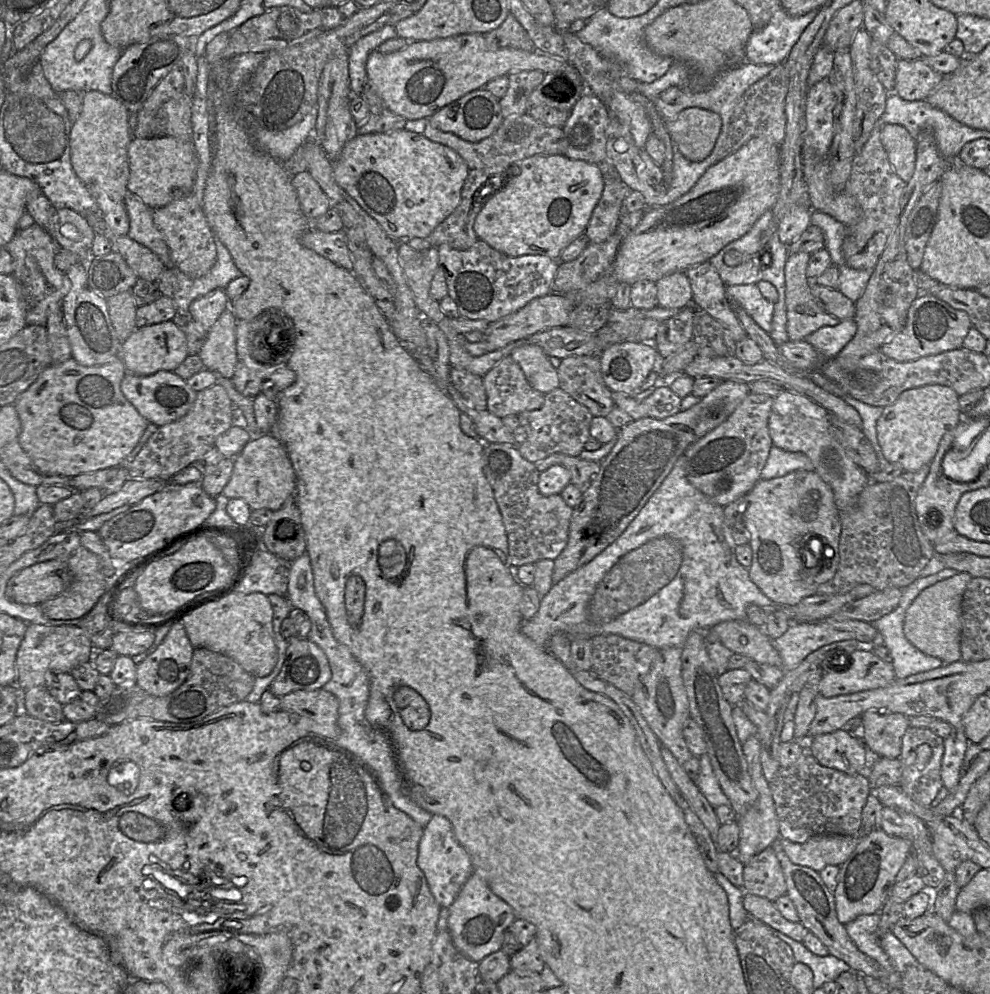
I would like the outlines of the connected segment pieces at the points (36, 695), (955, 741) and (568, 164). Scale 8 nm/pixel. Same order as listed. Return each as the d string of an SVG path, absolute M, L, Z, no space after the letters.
M33 687L23 692L25 714L51 723L64 720L62 704L52 697L45 687Z
M952 727L951 734L943 740L943 744L941 779L943 787L950 792L958 784L964 755L970 743L966 739L963 730L957 730Z
M536 154L515 163L508 170L502 187L481 207L473 230L478 239L507 256L545 255L559 260L561 251L579 234L585 232L591 213L604 187L600 166L562 154Z

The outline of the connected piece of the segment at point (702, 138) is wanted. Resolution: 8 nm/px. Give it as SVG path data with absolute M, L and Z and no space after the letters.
M690 107L666 126L681 154L690 161L701 162L711 154L721 133L722 120L714 112Z

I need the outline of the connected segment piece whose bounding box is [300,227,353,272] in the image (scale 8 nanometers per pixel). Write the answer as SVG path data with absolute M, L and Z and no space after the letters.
M311 227L301 235L300 241L305 247L352 272L353 260L344 230L324 232Z

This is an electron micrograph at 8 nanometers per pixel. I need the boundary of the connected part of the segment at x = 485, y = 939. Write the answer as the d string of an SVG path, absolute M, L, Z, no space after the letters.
M477 872L470 875L448 910L448 931L454 945L476 962L502 948L504 932L516 919L513 908L493 893Z

